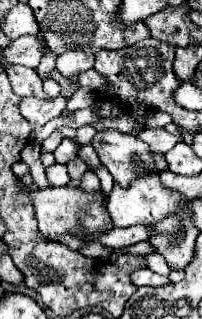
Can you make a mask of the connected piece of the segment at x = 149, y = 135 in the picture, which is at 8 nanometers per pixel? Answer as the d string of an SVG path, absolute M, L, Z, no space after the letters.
M145 128L145 130L141 130L137 134L137 138L141 138L143 142L147 142L149 148L153 148L153 152L161 152L161 154L169 152L177 142L181 142L179 136L173 136L167 130L163 130L163 128L157 128L157 130Z

